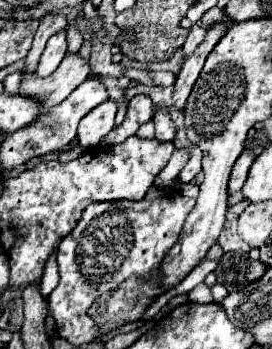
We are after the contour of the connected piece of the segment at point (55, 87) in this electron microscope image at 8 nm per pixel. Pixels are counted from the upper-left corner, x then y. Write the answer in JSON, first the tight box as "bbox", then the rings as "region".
{"bbox":[20,53,90,115],"region":[[[66,53],[58,69],[48,77],[38,77],[36,73],[28,73],[22,77],[20,93],[32,95],[40,99],[44,105],[38,115],[44,115],[48,107],[64,101],[80,83],[88,79],[90,61],[82,59],[80,53]]]}

